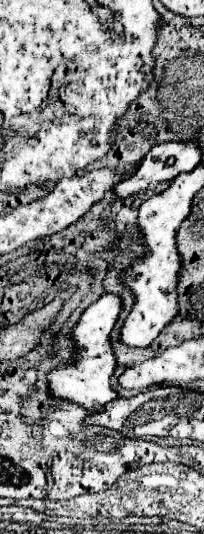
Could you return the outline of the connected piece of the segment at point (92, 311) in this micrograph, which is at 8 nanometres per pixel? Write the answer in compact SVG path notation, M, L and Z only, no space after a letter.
M103 294L97 302L93 302L79 318L77 326L71 330L71 342L75 346L75 354L73 354L73 364L75 366L63 366L57 370L47 372L47 386L49 386L49 394L53 398L59 400L67 400L73 402L89 412L101 412L103 406L111 400L117 398L115 390L111 388L111 376L115 370L115 354L111 350L111 342L109 342L109 334L111 328L117 320L121 312L121 298L113 296L113 294Z

